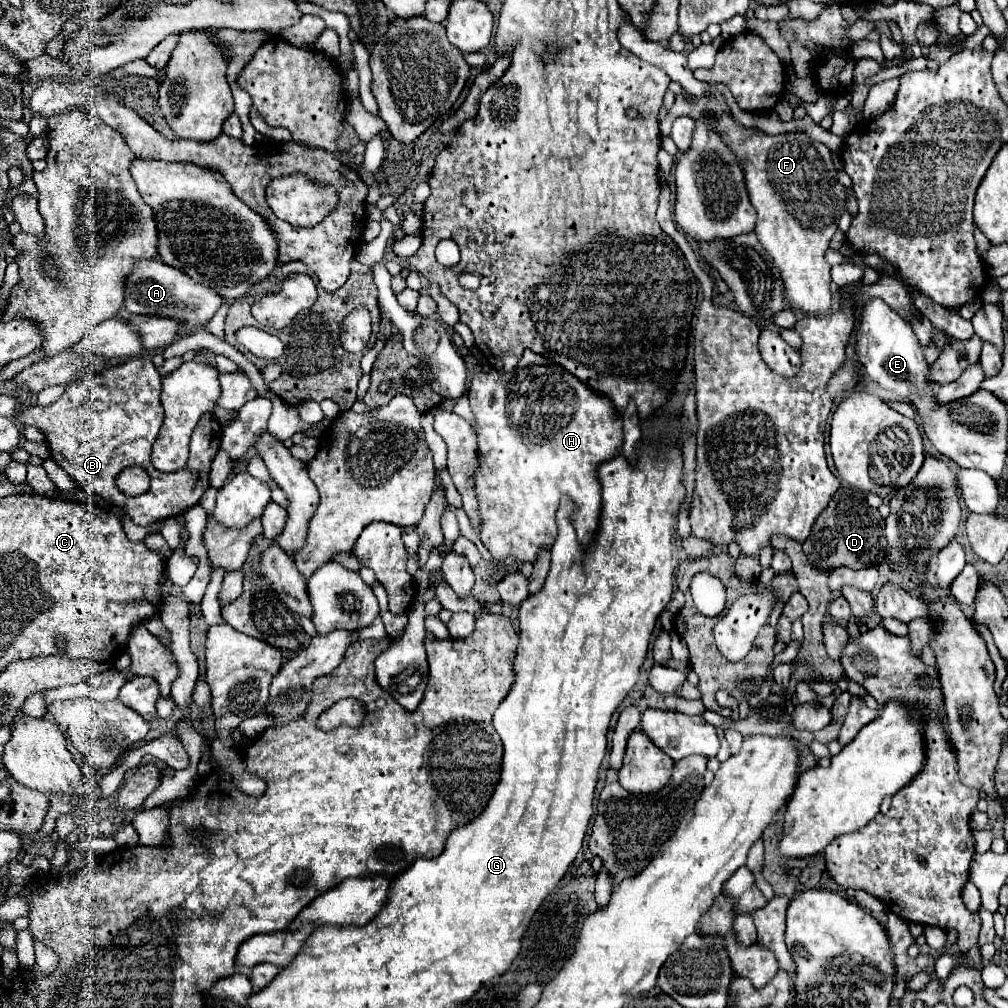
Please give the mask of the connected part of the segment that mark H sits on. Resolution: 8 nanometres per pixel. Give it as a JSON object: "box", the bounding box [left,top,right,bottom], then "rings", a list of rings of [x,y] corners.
{"box":[468,350,622,562],"rings":[[[524,350],[512,372],[494,370],[476,374],[470,382],[468,398],[476,418],[478,452],[482,458],[476,474],[476,494],[484,520],[480,540],[494,560],[504,562],[506,556],[514,556],[518,562],[534,562],[542,546],[552,546],[556,538],[554,514],[562,494],[568,494],[576,502],[578,510],[572,516],[574,526],[578,540],[588,544],[594,538],[600,516],[600,482],[596,470],[600,462],[614,458],[622,448],[622,418],[618,416],[614,402],[532,350]]]}

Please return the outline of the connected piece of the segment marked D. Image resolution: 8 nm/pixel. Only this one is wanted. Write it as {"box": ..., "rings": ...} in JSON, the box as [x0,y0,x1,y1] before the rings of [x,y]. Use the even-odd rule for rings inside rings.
{"box":[802,486,886,570],"rings":[[[842,486],[828,506],[820,512],[816,518],[810,536],[802,544],[806,558],[810,564],[818,566],[820,570],[832,570],[832,568],[852,568],[852,570],[862,570],[870,566],[878,566],[886,558],[886,538],[884,538],[884,518],[876,508],[870,508],[866,504],[866,494]]]}

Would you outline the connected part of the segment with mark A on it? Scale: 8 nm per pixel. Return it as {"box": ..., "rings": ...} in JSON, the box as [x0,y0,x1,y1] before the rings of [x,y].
{"box":[124,258,224,328],"rings":[[[158,258],[138,260],[132,274],[128,274],[126,282],[124,282],[124,310],[126,312],[180,318],[184,322],[184,326],[188,326],[188,328],[198,328],[198,326],[206,324],[214,316],[214,312],[220,308],[222,302],[224,302],[224,298],[218,296],[214,290],[194,282],[184,272],[164,264]]]}

